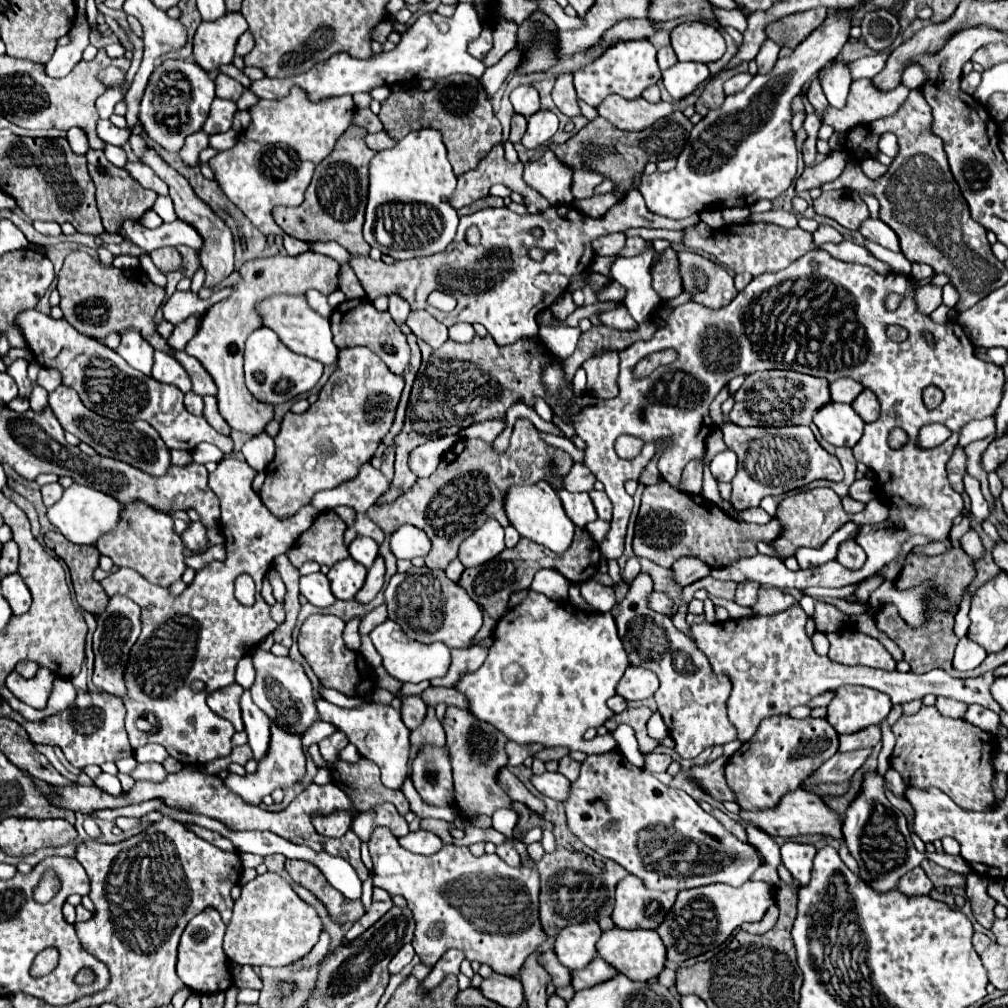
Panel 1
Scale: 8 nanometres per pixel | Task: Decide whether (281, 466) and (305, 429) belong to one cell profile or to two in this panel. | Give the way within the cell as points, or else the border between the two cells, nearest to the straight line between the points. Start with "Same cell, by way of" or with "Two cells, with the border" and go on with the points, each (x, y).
Same cell, by way of (283, 466)

